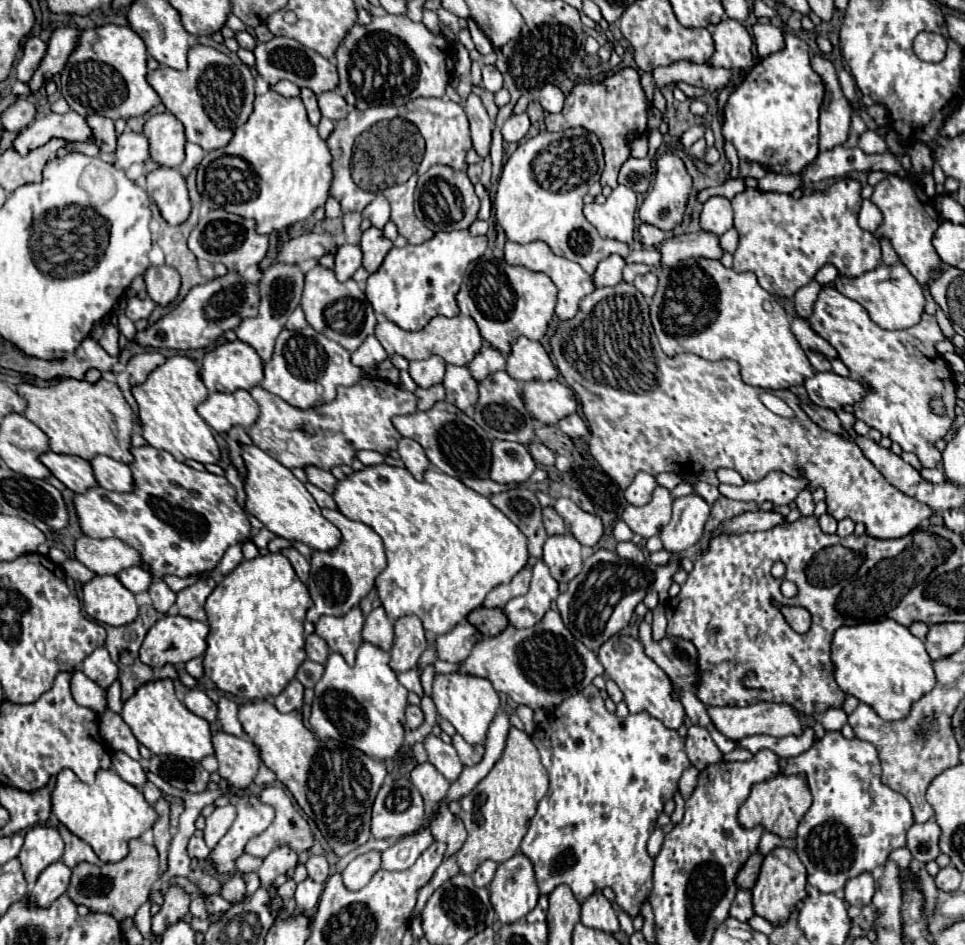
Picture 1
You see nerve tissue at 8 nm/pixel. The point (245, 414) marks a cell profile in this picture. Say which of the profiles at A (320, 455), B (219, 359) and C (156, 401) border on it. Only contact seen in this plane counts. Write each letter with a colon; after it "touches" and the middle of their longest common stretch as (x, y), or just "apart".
A: touches (258, 407)
B: touches (229, 392)
C: touches (202, 417)

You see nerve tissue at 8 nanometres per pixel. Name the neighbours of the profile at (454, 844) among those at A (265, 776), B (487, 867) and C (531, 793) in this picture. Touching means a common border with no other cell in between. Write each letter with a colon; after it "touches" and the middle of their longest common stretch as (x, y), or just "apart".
A: apart
B: apart
C: touches (466, 836)

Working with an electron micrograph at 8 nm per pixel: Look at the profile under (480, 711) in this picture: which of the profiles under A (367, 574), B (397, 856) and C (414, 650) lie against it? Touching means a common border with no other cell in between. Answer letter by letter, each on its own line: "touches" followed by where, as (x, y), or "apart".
A: apart
B: apart
C: apart

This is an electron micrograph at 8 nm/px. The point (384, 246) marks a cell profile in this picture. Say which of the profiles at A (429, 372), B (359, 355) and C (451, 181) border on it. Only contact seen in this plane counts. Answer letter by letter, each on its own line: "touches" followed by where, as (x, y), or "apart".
A: apart
B: apart
C: apart

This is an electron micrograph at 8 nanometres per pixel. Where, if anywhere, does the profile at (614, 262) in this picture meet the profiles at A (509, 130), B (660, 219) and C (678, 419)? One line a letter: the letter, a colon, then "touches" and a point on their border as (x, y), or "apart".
A: apart
B: apart
C: touches (609, 286)

